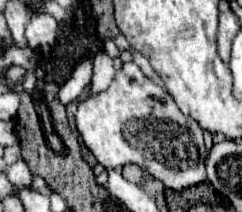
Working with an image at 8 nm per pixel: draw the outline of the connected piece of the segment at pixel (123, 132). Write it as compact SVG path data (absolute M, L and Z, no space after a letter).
M135 62L123 64L107 90L93 94L79 104L75 124L85 146L105 170L137 164L171 190L183 190L207 180L207 152L201 126L185 116L169 92L147 78Z

